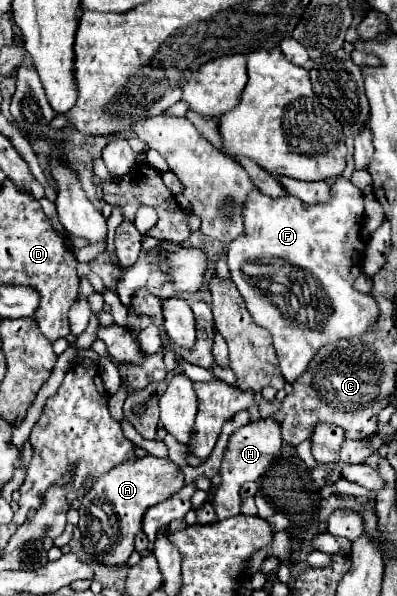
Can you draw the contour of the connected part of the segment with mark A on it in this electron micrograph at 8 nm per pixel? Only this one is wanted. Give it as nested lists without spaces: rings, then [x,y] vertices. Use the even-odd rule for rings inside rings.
[[[146,454],[138,460],[134,458],[124,464],[116,464],[110,472],[106,472],[92,484],[92,490],[84,494],[80,504],[78,528],[82,530],[82,544],[86,554],[106,566],[126,564],[128,556],[134,550],[134,536],[142,530],[140,518],[144,516],[144,512],[178,492],[182,486],[182,470],[168,458]]]

